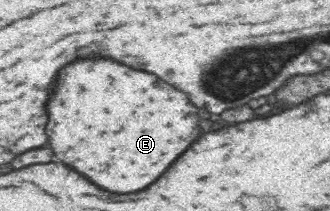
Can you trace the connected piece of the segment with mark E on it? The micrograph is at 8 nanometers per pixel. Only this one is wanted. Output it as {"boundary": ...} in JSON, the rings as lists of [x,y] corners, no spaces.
{"boundary":[[[103,56],[79,58],[59,70],[53,92],[47,100],[47,116],[47,136],[53,156],[85,174],[101,188],[121,194],[143,190],[155,182],[169,168],[169,164],[201,134],[197,108],[183,92],[175,90],[171,84],[165,88],[165,82],[149,72],[129,68],[127,64],[119,64],[117,60]]]}

